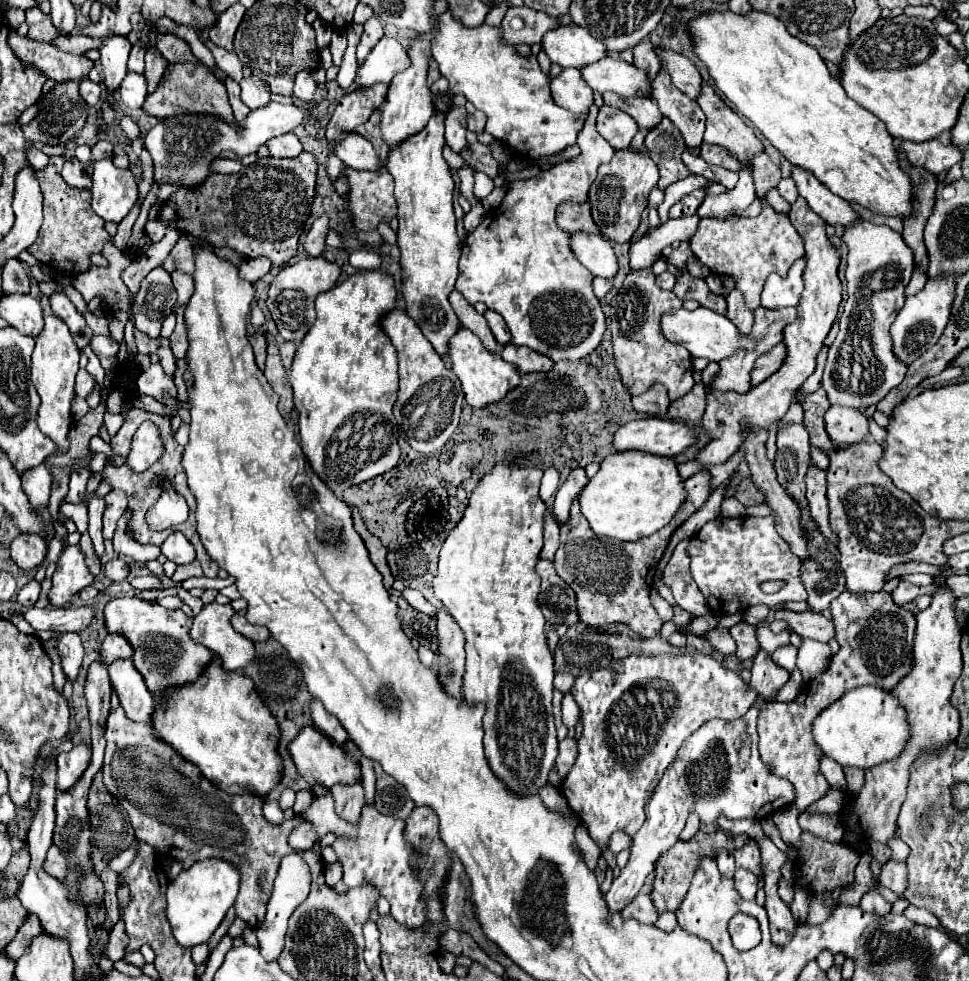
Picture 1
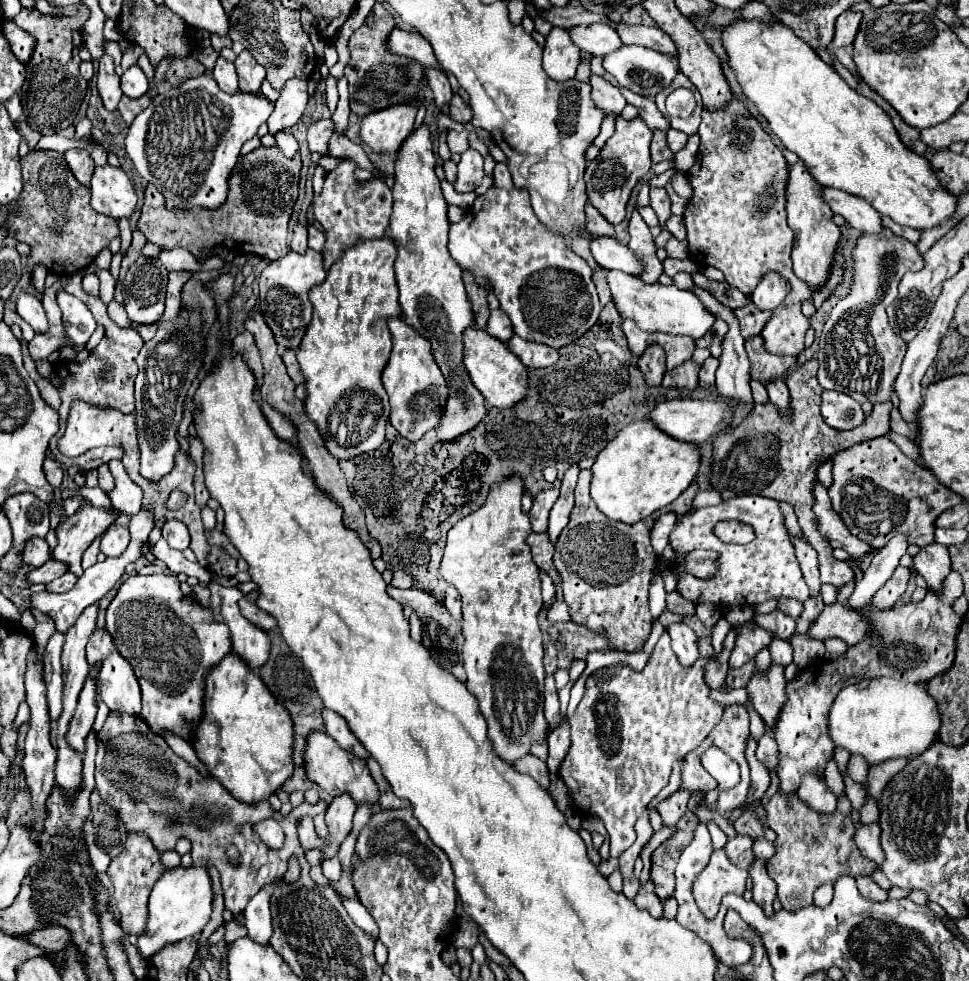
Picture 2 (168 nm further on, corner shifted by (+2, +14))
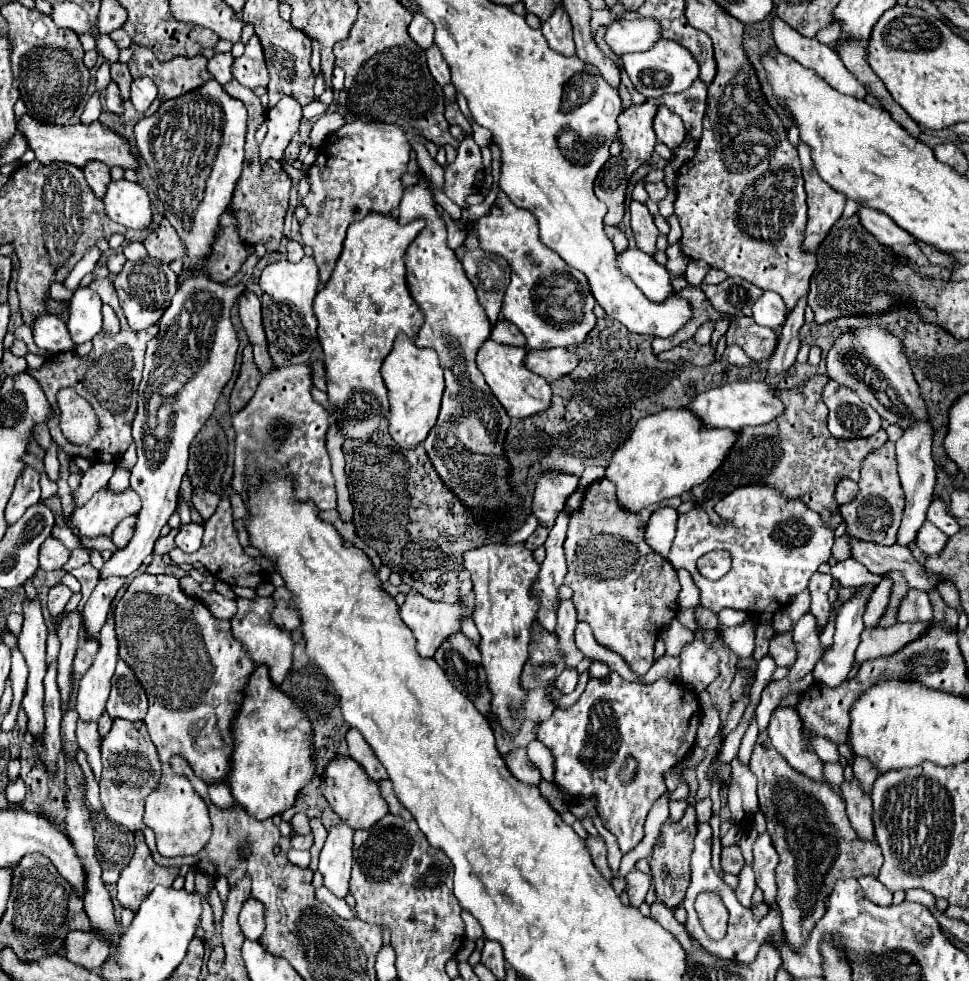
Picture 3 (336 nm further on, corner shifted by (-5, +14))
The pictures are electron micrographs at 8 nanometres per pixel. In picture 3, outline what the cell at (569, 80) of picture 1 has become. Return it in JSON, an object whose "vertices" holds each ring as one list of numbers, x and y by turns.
{"vertices":[[561,2,555,6,553,14,547,20,541,22,541,30,543,30,543,36,547,38,547,42,553,50,557,50,563,56,573,56,575,54,571,22,569,22,569,16,567,16]]}

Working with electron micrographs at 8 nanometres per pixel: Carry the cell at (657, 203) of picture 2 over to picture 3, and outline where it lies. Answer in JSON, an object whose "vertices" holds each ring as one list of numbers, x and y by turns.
{"vertices":[[645,182,645,190,647,190,647,194,649,194,649,198,651,198,653,202,659,202,659,200,667,194,667,186,665,186,663,182,657,182,657,184]]}

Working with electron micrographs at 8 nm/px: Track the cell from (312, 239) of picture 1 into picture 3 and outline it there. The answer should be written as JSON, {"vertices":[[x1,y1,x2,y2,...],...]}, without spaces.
{"vertices":[[289,240,287,242,287,260,289,262,299,262,303,258,303,246,299,242]]}

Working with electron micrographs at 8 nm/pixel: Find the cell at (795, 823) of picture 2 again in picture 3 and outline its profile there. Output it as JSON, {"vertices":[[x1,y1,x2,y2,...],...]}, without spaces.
{"vertices":[[761,732,755,742,749,770,757,776,759,808,767,818,767,832,779,854,777,904,779,904,779,912,781,912,781,920,783,920,785,940,793,950,799,950,807,942,811,928,825,914,825,896,831,894,835,882,843,880,843,878,879,876,879,870,883,864,883,854,879,852,879,846,873,840,861,840,857,836,857,832,851,828,843,798,837,792,833,792,827,784,817,784,817,782,805,778,803,774,793,772,793,768,787,764,787,760,783,760,783,756,773,748,767,732]]}

